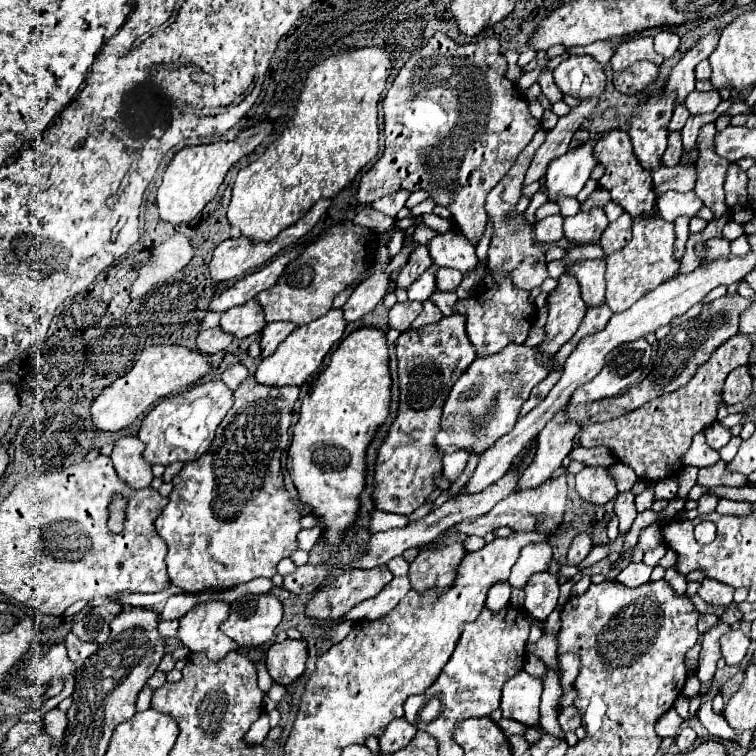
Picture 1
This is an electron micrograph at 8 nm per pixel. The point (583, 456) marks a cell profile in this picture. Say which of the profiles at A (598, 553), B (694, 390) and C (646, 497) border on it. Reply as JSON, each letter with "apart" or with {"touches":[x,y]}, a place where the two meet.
{"A":"apart","B":{"touches":[601,445]},"C":"apart"}

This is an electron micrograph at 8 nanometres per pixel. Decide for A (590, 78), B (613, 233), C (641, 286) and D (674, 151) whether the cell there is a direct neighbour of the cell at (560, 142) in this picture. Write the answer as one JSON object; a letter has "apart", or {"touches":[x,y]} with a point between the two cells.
{"A":{"touches":[589,97]},"B":"apart","C":"apart","D":"apart"}

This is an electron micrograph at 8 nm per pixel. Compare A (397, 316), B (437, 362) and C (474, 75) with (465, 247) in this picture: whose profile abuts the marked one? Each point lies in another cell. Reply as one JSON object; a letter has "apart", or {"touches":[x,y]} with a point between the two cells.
{"A":"apart","B":"apart","C":{"touches":[465,236]}}

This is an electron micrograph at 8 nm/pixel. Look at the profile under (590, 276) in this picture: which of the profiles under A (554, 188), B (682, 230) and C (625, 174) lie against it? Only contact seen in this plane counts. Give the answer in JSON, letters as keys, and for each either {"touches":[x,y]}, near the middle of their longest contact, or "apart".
{"A":"apart","B":"apart","C":"apart"}

